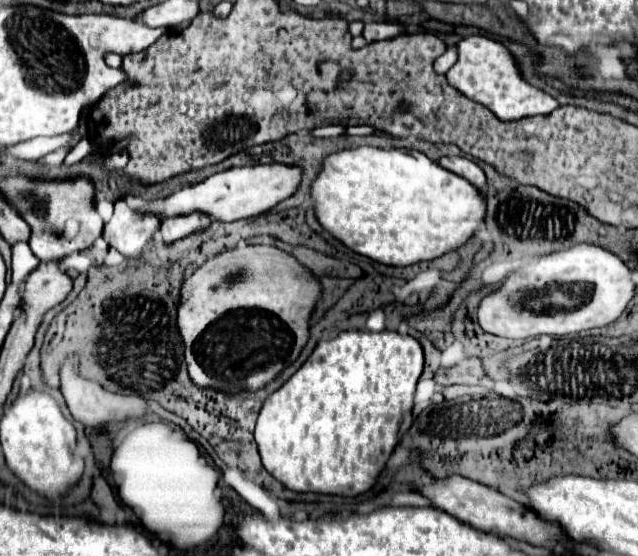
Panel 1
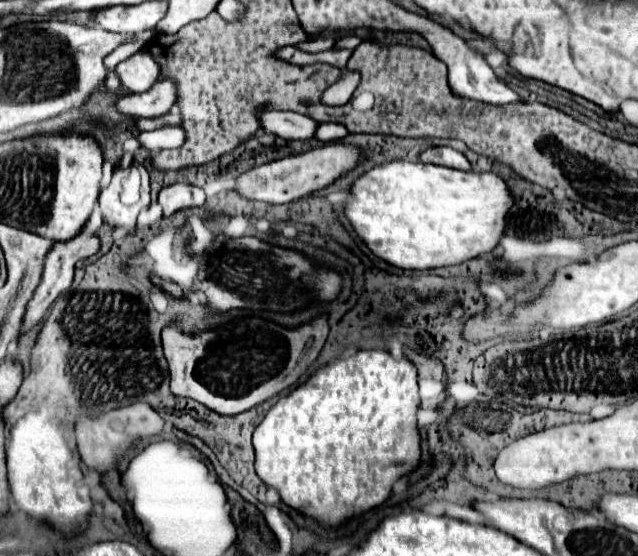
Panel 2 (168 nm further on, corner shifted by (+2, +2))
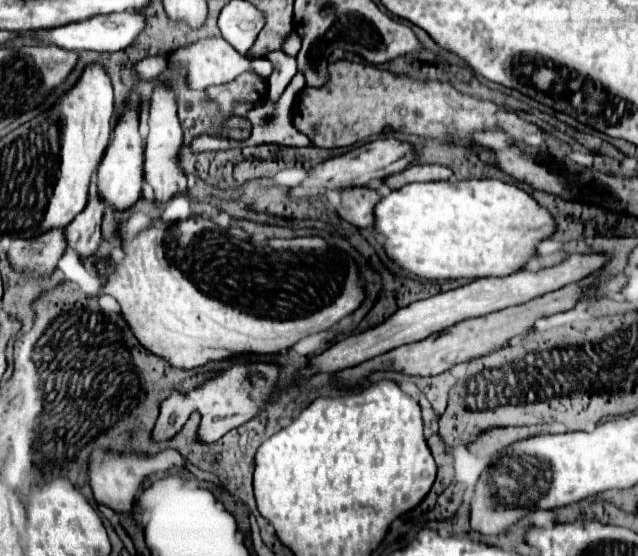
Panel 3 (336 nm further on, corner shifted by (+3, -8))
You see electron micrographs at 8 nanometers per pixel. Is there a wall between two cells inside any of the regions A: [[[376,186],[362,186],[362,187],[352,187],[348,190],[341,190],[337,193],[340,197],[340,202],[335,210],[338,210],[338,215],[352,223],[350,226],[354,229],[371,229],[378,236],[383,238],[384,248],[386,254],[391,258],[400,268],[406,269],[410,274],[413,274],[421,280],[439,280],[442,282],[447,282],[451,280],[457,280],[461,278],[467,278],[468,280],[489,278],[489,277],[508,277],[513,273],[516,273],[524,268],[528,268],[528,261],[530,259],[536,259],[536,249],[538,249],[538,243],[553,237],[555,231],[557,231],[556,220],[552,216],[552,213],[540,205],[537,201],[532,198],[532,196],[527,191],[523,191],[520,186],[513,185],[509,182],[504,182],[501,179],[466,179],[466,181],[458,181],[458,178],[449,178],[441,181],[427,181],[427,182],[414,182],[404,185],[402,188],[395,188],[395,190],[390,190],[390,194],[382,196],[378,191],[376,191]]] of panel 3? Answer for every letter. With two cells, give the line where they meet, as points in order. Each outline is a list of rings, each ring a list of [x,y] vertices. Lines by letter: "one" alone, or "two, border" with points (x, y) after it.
A: two, border (383, 197), (372, 209), (374, 216), (373, 230)

